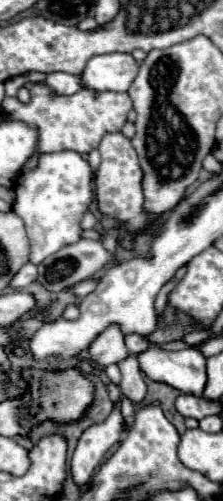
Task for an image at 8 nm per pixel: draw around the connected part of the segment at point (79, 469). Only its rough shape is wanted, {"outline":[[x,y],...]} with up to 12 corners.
{"outline":[[116,405],[104,423],[82,433],[70,463],[84,485],[106,451],[120,441],[124,417]]}

